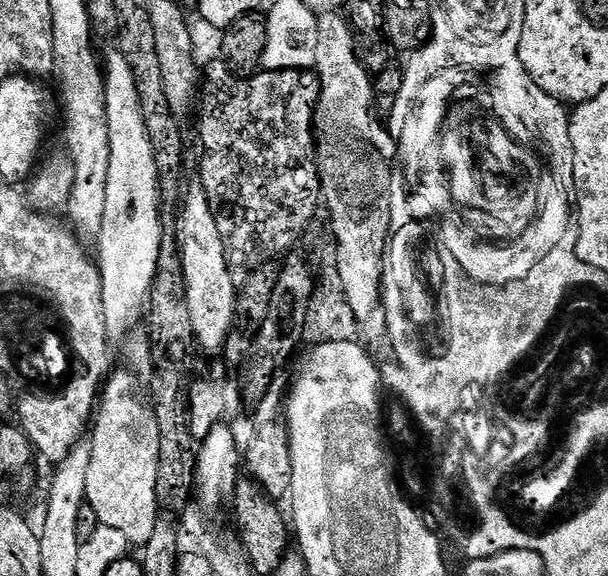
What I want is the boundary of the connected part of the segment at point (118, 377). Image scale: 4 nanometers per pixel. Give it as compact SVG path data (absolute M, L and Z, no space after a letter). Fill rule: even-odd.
M114 371L105 385L102 389L102 402L98 407L100 420L96 423L96 447L91 448L92 460L86 477L86 503L94 509L101 524L124 533L129 544L143 545L150 541L158 518L155 485L158 480L159 425L155 410L148 403L144 404L135 391L130 372Z

